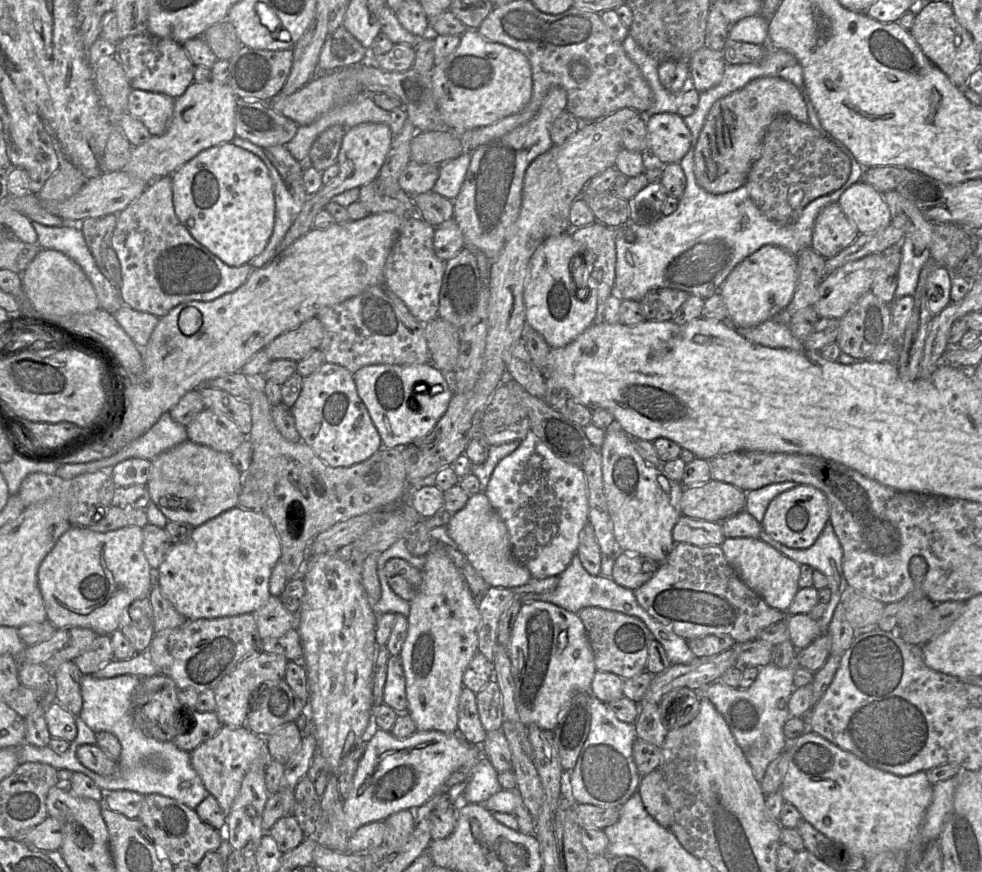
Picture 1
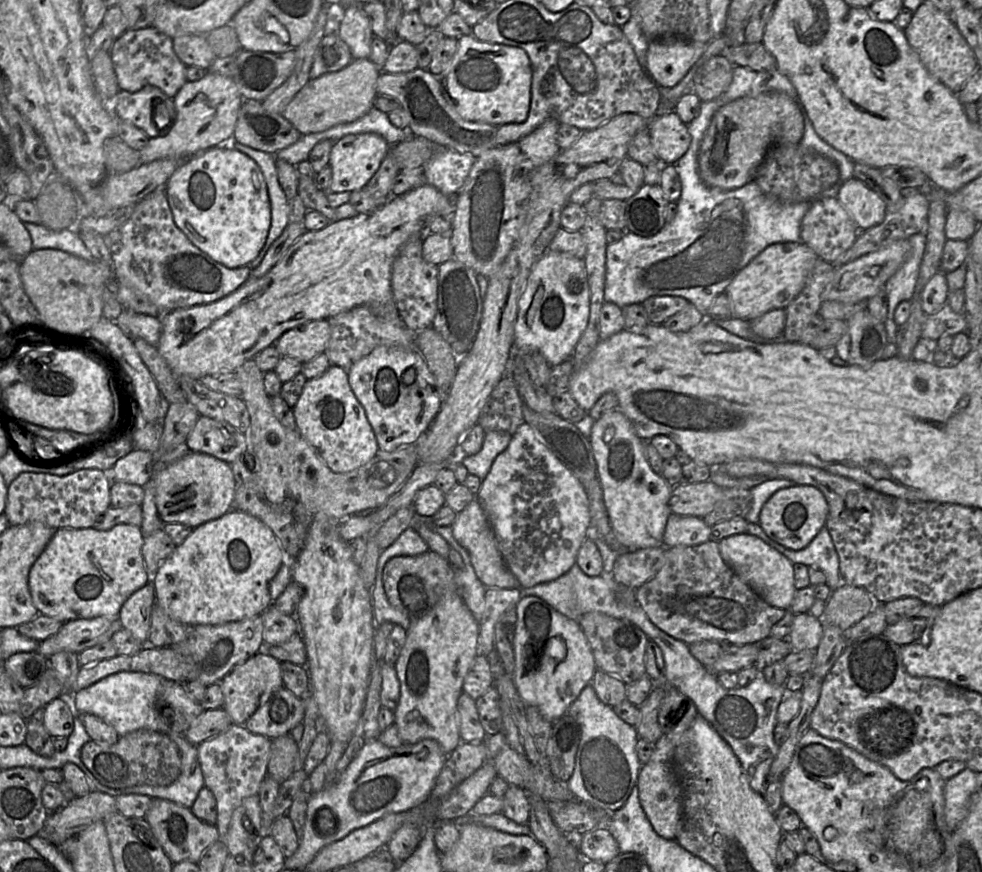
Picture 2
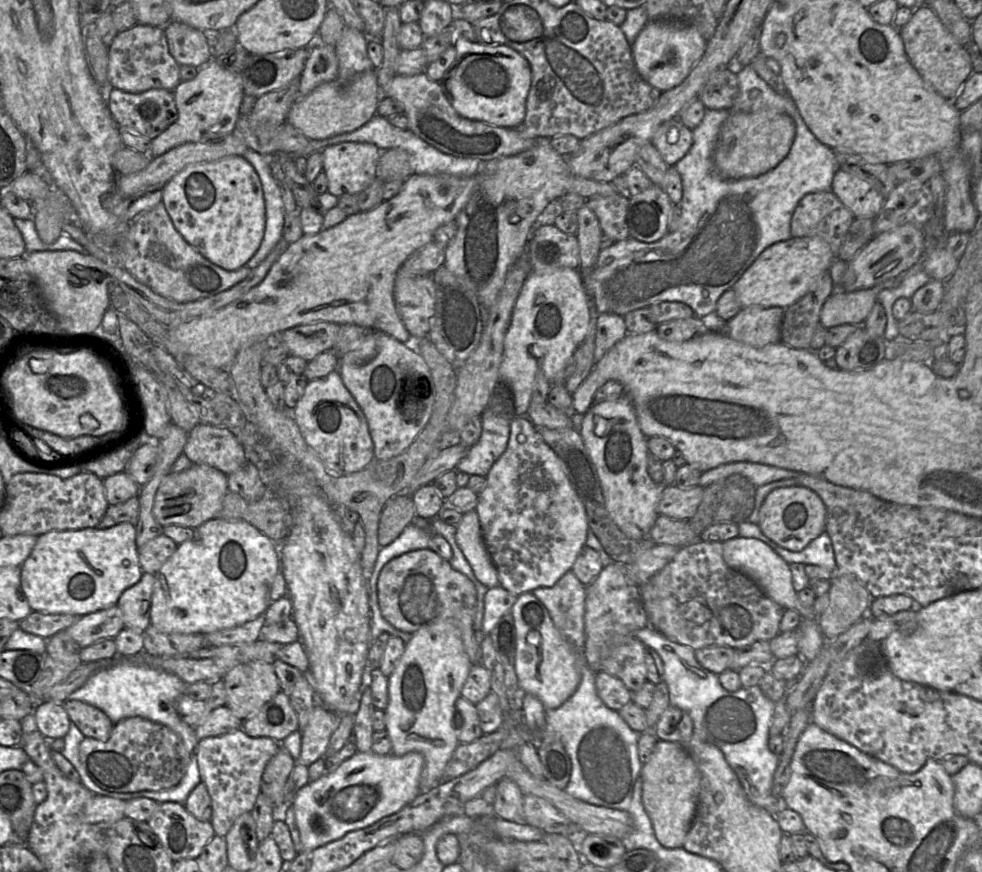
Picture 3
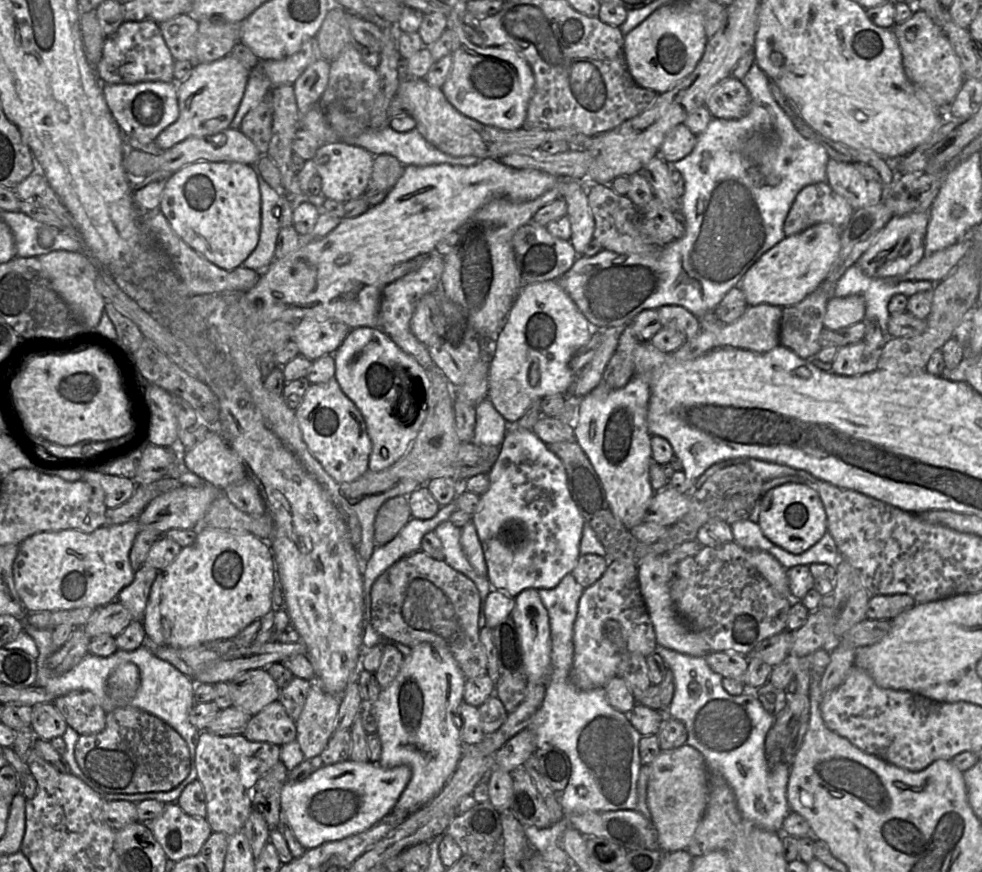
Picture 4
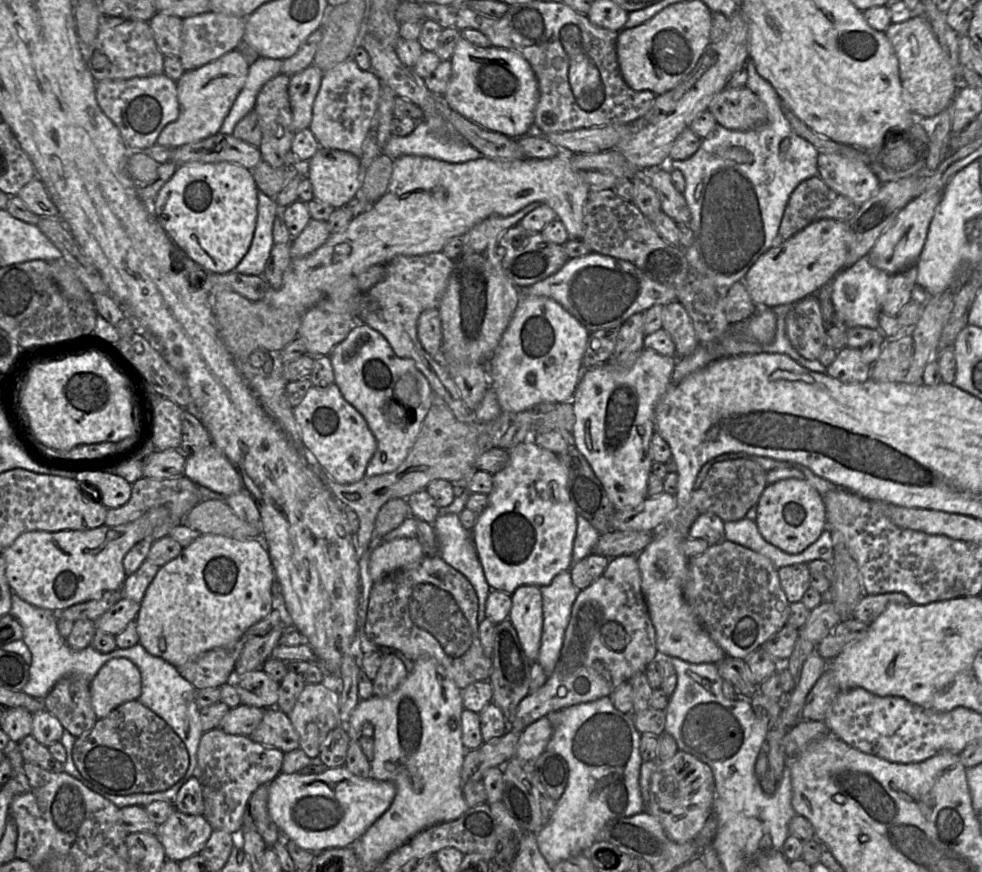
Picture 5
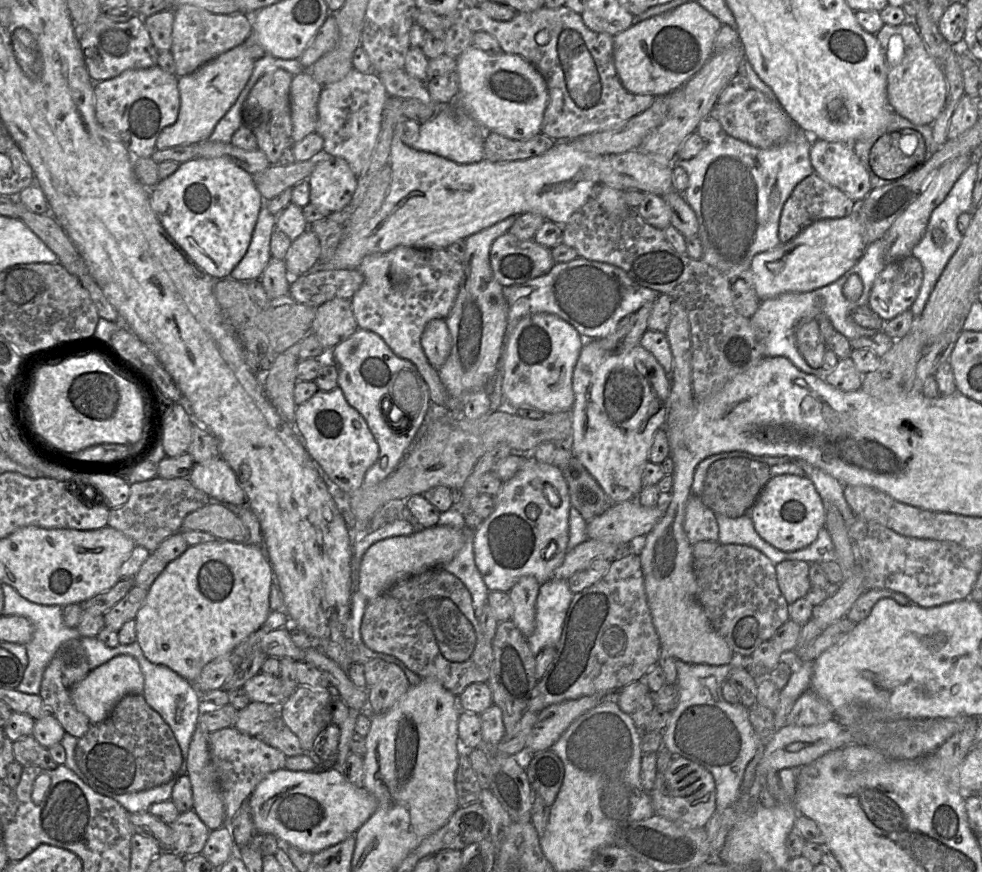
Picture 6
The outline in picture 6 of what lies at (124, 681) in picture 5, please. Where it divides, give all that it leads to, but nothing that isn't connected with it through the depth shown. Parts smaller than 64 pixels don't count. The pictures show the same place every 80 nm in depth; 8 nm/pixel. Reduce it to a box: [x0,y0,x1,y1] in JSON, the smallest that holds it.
[70,654,144,724]

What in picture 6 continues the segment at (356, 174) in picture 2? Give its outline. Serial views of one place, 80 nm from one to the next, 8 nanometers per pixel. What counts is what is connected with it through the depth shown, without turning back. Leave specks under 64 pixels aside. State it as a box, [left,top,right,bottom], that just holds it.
[307,154,358,213]

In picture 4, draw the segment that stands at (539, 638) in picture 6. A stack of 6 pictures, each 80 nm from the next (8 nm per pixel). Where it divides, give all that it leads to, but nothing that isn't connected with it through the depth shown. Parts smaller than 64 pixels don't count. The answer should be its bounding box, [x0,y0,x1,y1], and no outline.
[538,573,585,682]

